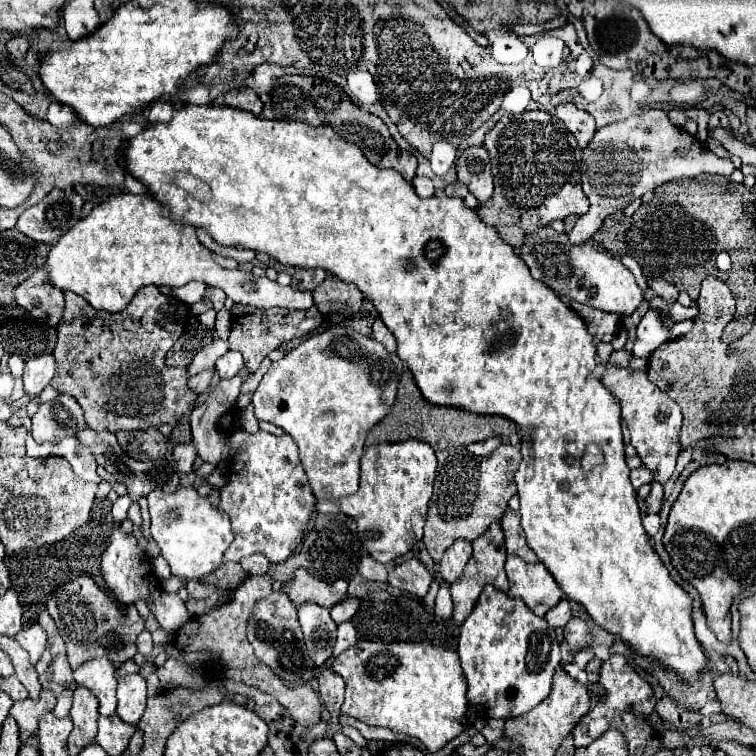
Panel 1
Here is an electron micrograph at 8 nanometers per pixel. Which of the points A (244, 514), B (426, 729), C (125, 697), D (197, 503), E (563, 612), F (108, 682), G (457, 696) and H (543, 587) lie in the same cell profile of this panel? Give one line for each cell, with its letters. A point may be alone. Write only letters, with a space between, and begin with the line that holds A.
A
B G
C
D
E
F
H

